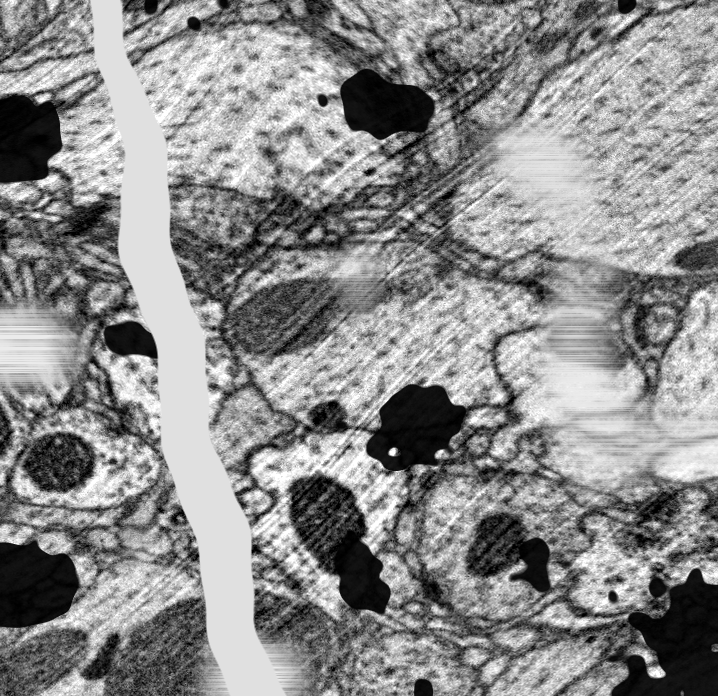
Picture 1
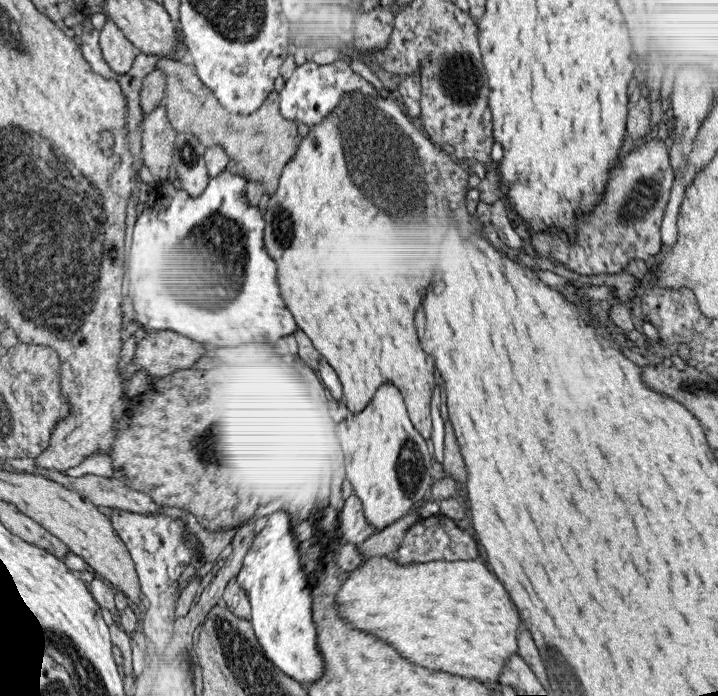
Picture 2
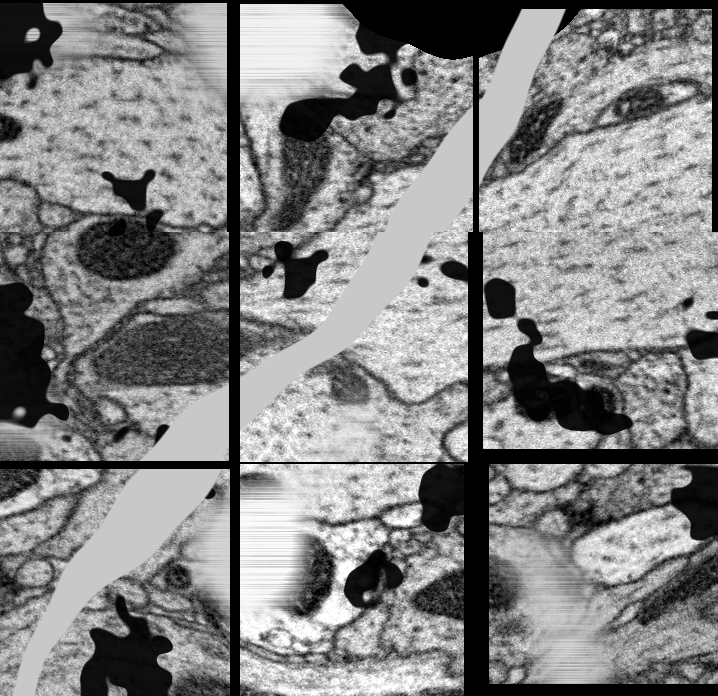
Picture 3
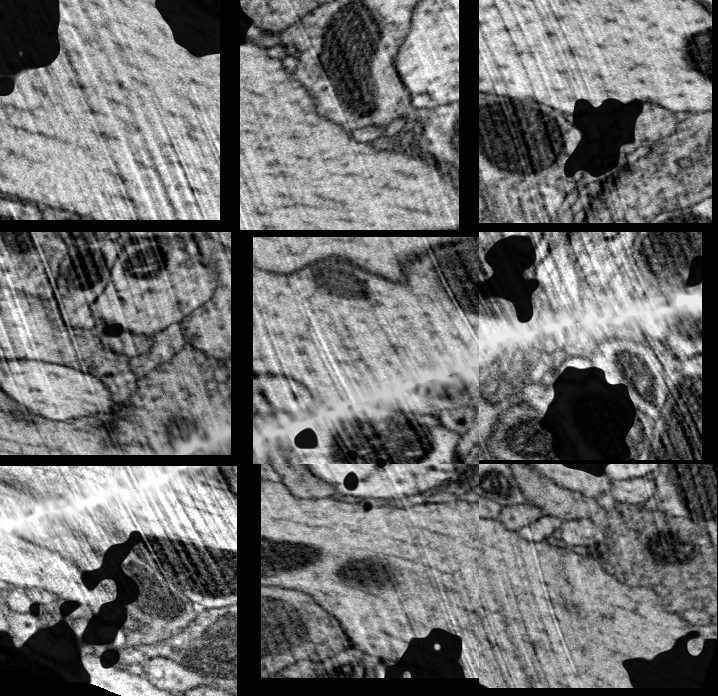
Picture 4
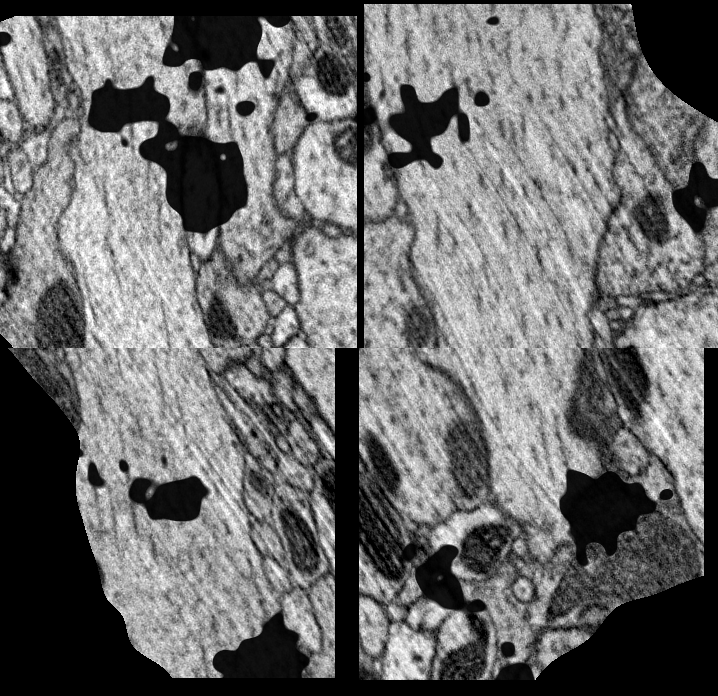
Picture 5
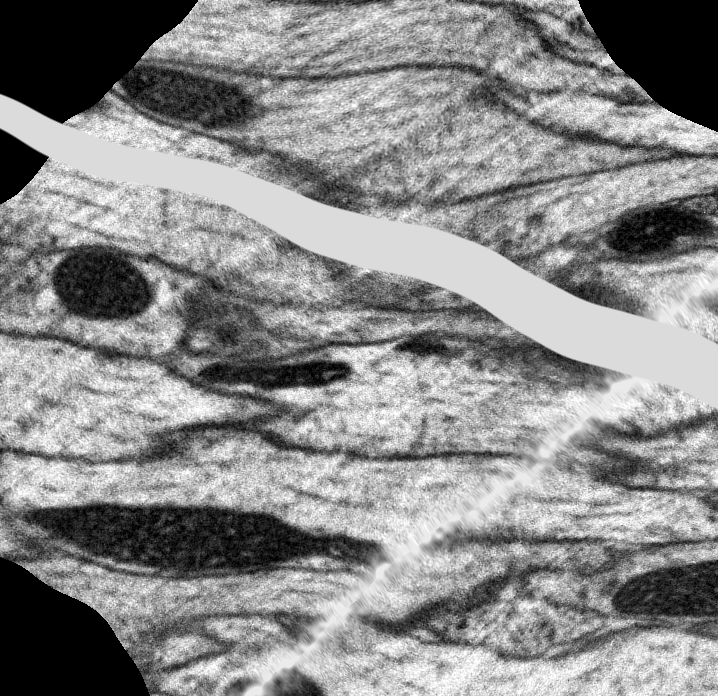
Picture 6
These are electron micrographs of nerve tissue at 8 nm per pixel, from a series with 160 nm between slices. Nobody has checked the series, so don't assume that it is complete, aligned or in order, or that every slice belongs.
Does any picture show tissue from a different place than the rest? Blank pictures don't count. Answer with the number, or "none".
6

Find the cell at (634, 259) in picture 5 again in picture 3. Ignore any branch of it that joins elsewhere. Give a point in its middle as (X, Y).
(100, 267)

